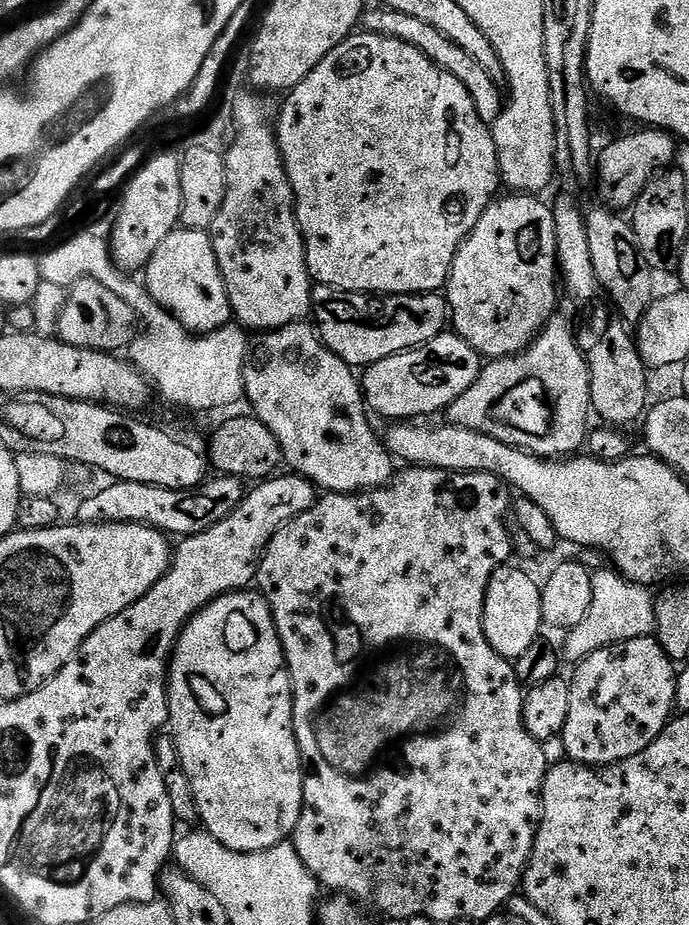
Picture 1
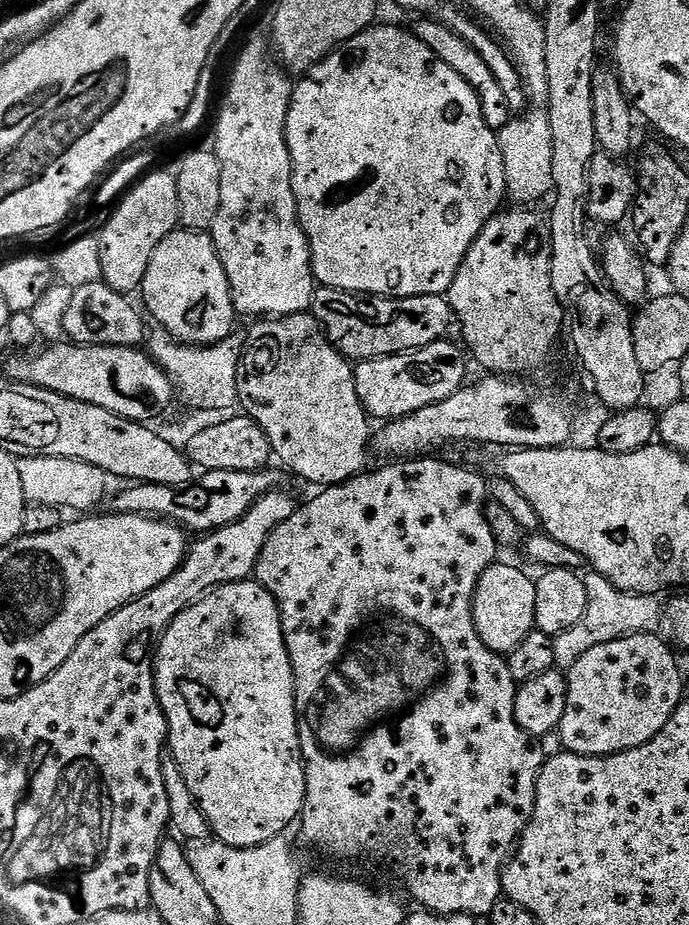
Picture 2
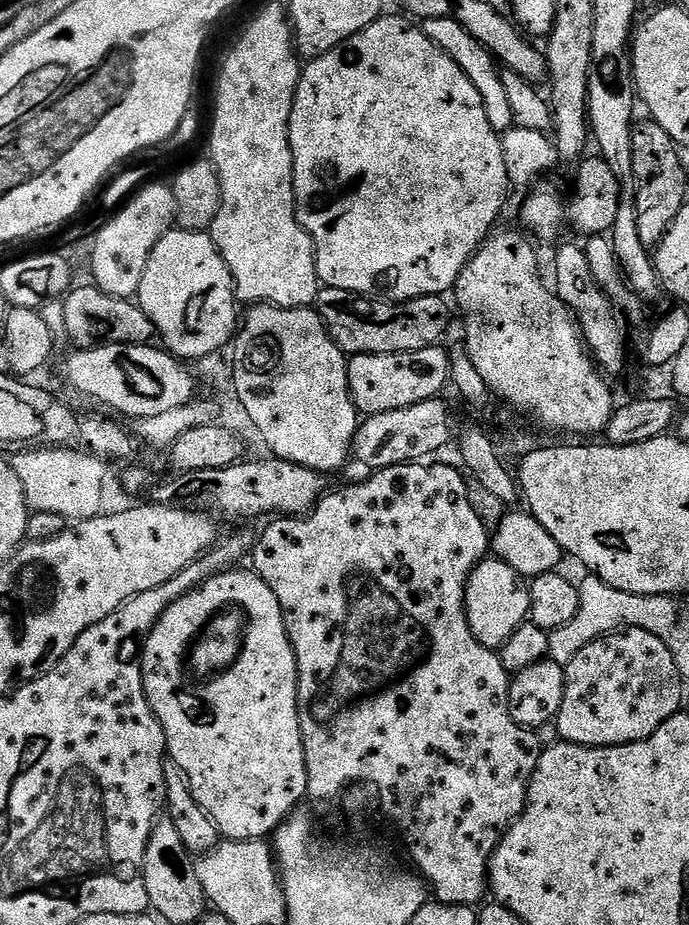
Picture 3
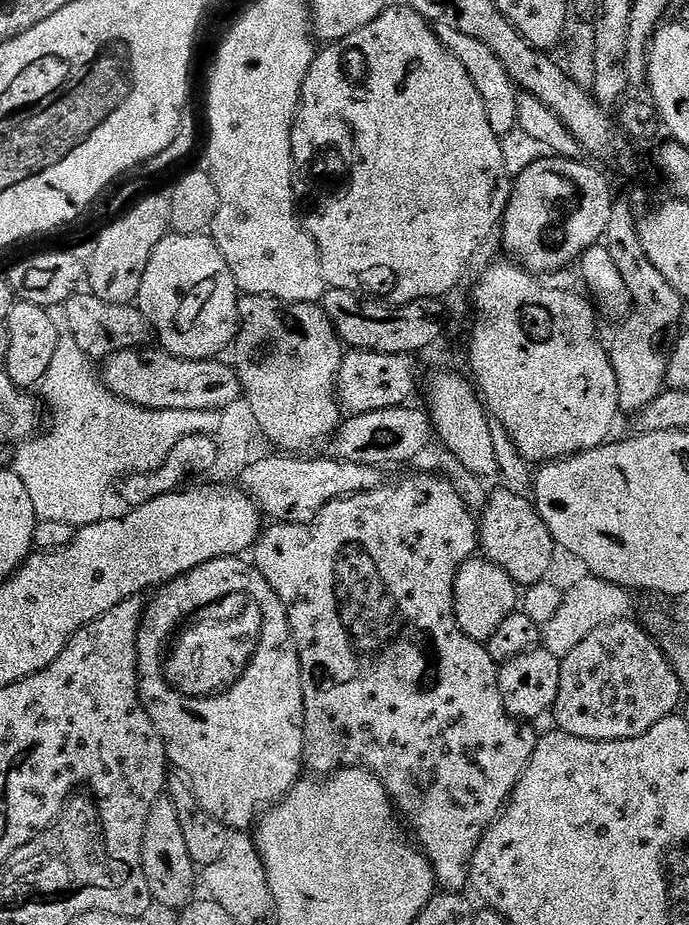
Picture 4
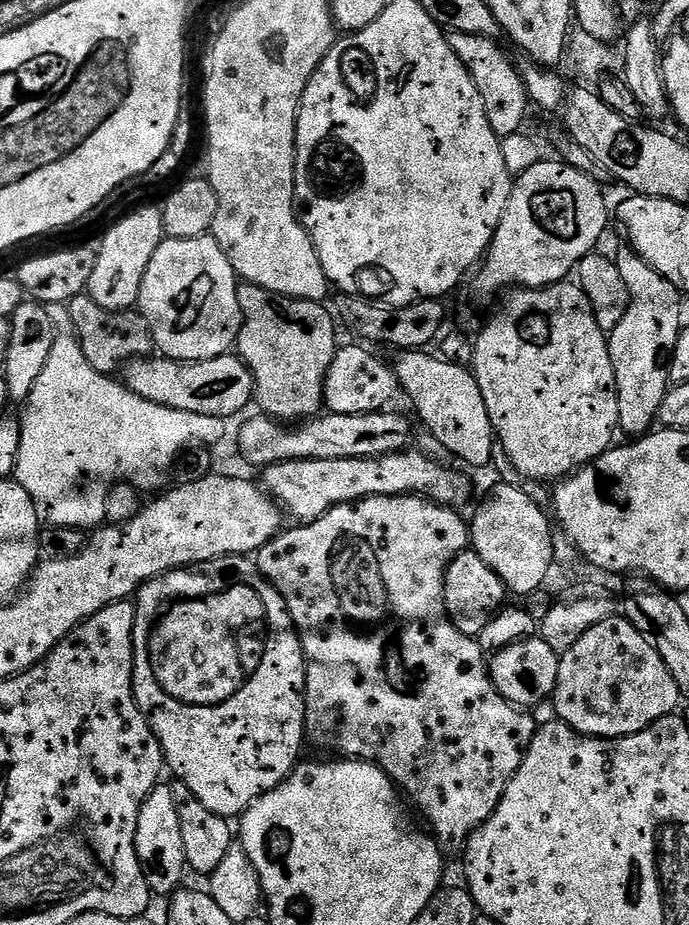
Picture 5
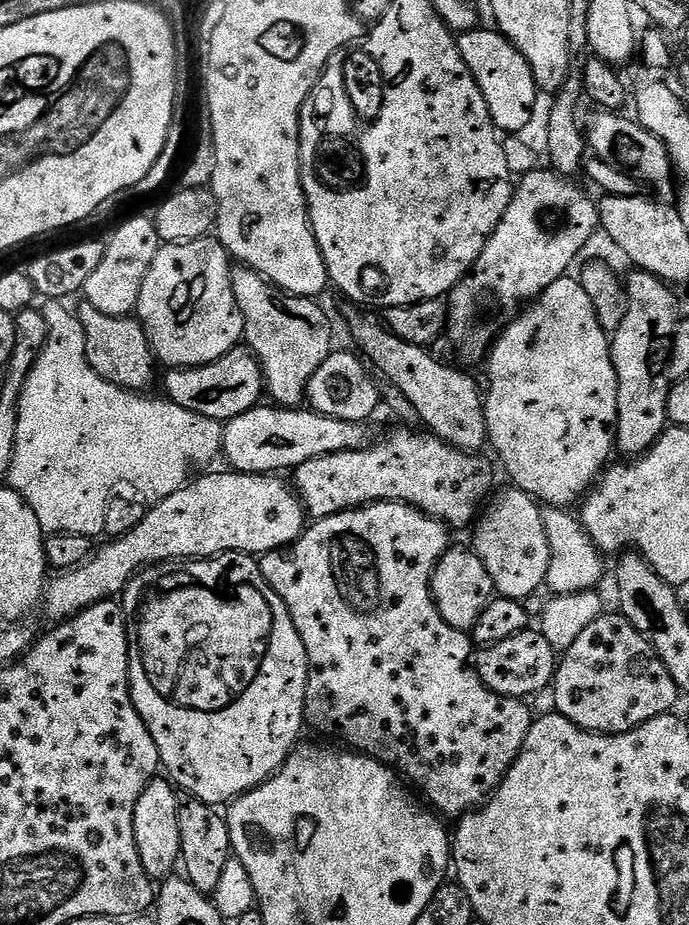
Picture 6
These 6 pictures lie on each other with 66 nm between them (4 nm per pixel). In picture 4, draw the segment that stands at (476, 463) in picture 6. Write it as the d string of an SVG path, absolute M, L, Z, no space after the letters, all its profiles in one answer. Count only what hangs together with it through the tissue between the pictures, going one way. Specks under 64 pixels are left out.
M284 454L278 456L264 456L256 458L247 466L244 473L238 477L239 487L256 504L269 521L281 524L309 524L316 520L316 515L330 502L340 499L341 496L353 496L359 492L369 492L380 487L382 474L380 468L372 468L368 464L351 464L345 460L327 458L328 460L306 460L310 458L289 458Z

